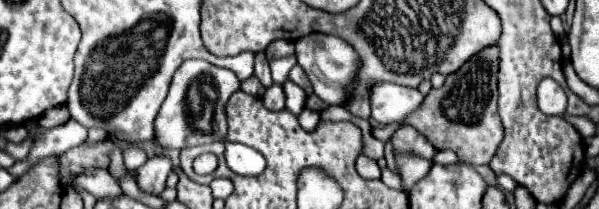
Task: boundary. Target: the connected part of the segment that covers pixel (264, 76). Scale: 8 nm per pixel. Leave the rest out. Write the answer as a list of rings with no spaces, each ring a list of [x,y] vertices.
[[[264,52],[256,54],[256,68],[254,68],[254,74],[258,76],[258,80],[260,80],[266,88],[274,84],[274,82],[272,82],[272,76],[270,76],[270,66],[268,66],[268,62],[266,62]]]

